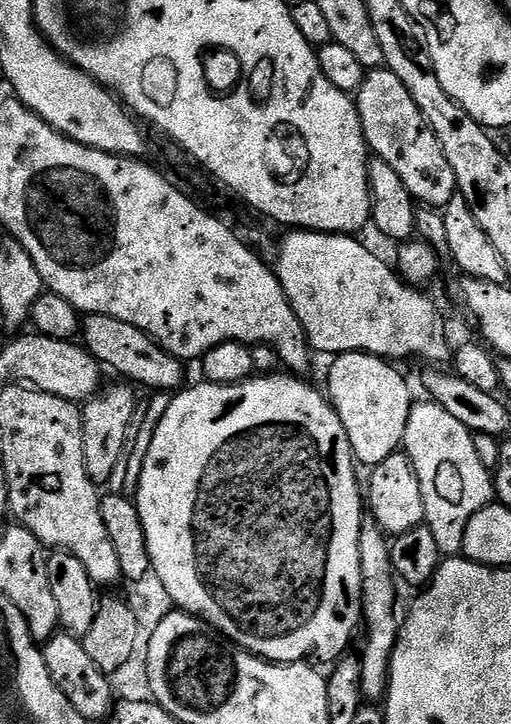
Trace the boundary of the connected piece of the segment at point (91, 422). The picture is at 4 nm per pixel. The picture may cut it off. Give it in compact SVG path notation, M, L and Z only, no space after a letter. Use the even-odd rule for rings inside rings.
M116 382L103 389L83 405L82 418L82 458L86 466L86 474L93 484L103 486L112 480L112 475L119 473L126 449L130 444L130 425L136 412L136 396L133 385L128 382ZM132 415L133 420L132 420ZM132 420L132 421L131 421ZM128 423L129 428L128 428Z

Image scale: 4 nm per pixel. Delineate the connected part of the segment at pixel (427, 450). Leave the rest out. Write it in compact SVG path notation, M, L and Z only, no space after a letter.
M431 402L413 403L404 435L403 451L410 458L422 486L424 524L434 534L441 557L456 558L462 553L466 522L494 500L494 480L490 469L482 466L474 450L474 434L458 418L446 414Z

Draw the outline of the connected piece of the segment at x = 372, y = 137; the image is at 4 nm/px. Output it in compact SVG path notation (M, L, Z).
M386 66L365 71L364 81L354 94L354 99L369 153L375 159L388 163L398 173L398 178L402 178L402 183L406 185L406 190L410 190L417 205L443 210L458 195L454 170L450 170L450 162L446 162L446 154L442 154L442 146L438 146L438 138L434 138L430 122L422 118L422 110L418 110L414 98L410 98L410 90L402 86L398 74L394 74Z

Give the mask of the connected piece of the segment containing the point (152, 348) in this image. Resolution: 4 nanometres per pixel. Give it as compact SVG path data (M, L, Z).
M88 314L82 320L83 347L105 369L113 368L117 377L131 382L133 385L141 384L144 388L152 388L156 392L171 393L185 383L185 365L177 356L172 356L161 348L152 337L142 330L130 326L130 322L122 322L118 318L110 318L106 314Z

